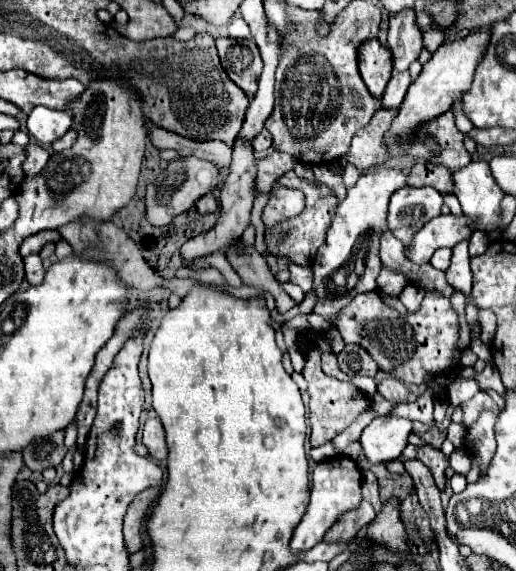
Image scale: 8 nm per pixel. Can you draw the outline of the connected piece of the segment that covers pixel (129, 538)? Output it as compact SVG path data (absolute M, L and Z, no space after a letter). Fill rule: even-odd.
M147 488L139 496L135 496L131 506L127 508L127 514L123 518L123 538L125 538L125 546L129 554L135 554L143 546L141 544L143 522L145 522L149 506L153 504L153 498L157 496L159 496L159 488Z

